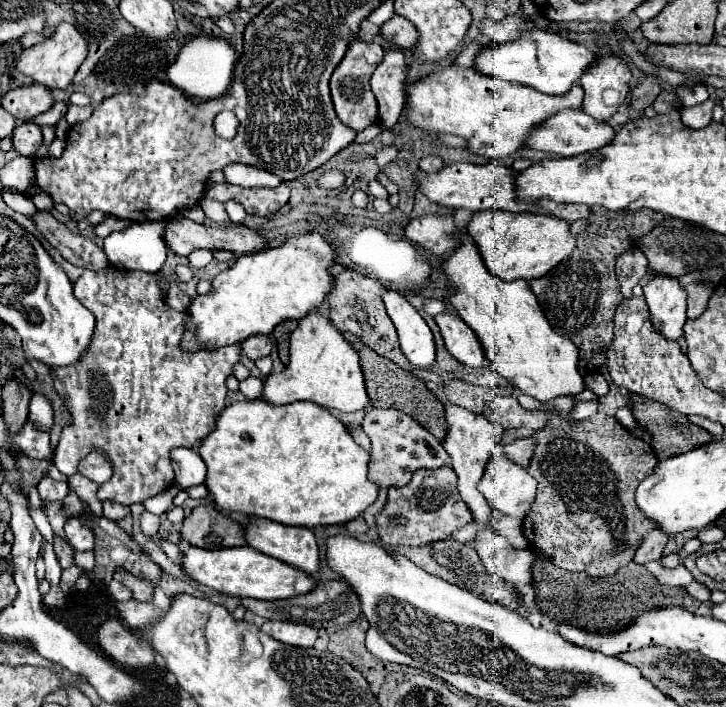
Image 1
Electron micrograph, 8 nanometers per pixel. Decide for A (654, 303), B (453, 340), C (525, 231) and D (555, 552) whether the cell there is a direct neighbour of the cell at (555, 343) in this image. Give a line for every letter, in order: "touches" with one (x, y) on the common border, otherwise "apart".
A: apart
B: touches (474, 333)
C: touches (486, 264)
D: touches (545, 401)

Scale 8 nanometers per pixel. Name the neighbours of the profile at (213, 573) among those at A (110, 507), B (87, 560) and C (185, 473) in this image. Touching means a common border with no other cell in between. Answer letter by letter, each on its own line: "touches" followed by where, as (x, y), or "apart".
A: apart
B: apart
C: apart

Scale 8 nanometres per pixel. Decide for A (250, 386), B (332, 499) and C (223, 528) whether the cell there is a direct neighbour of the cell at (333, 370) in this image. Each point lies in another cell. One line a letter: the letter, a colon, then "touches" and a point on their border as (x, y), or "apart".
A: touches (262, 388)
B: touches (296, 401)
C: apart

